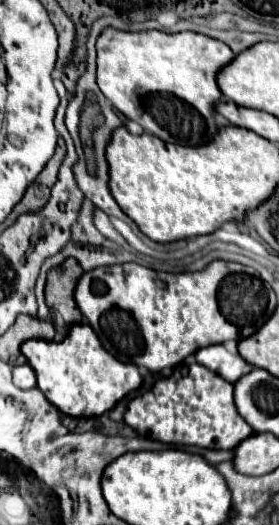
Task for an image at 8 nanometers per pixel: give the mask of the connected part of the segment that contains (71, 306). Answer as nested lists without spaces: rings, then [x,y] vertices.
[[[67,259],[63,265],[51,269],[47,275],[45,297],[51,309],[51,321],[57,331],[55,341],[65,339],[69,327],[83,321],[83,315],[77,309],[77,303],[73,299],[73,293],[81,275],[83,275],[83,269],[77,263],[77,259]]]

